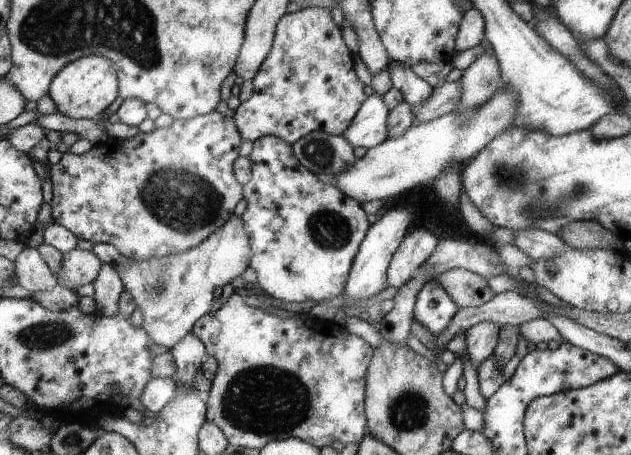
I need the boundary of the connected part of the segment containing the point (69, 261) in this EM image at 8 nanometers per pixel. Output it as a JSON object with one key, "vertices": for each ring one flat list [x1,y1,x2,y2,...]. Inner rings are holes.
{"vertices":[[75,248,64,254,57,278,61,286,75,290,98,279,102,269,101,258,95,252]]}

